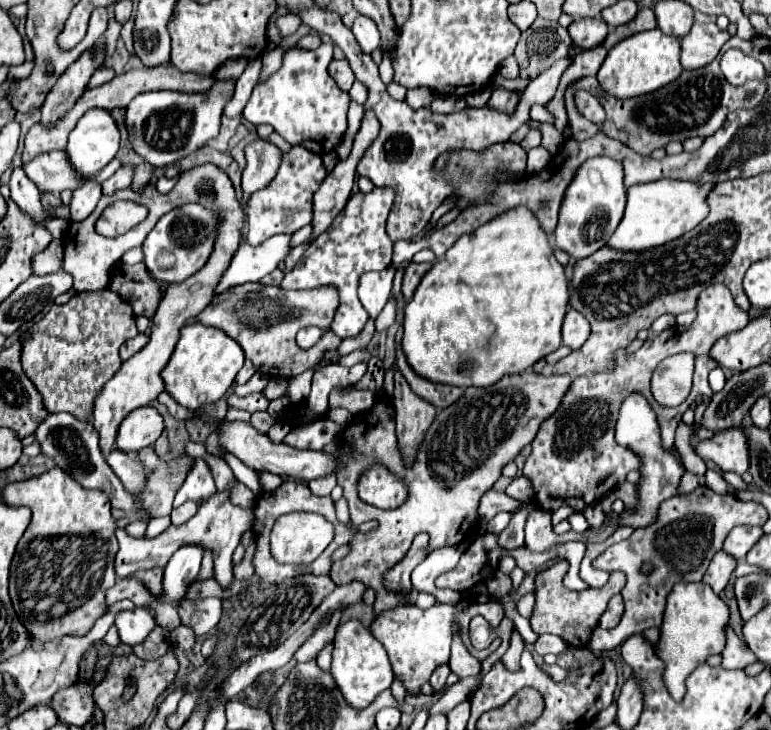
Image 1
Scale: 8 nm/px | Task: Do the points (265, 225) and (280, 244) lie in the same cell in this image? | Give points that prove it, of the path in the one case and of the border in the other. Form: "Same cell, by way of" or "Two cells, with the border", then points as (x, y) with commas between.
Two cells, with the border (243, 241), (246, 241), (249, 245), (257, 246), (261, 245), (261, 243), (264, 243), (267, 239), (274, 237), (276, 234), (292, 234)

